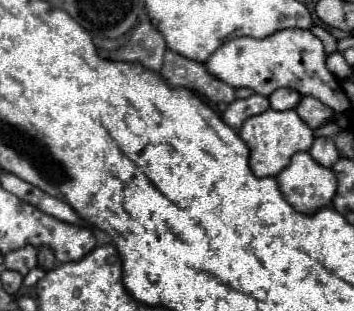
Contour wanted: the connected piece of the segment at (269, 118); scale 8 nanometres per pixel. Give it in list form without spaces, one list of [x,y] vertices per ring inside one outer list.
[[[268,109],[256,117],[250,117],[240,127],[242,141],[250,147],[250,167],[256,177],[274,177],[298,151],[308,151],[314,141],[314,131],[298,117],[296,111],[274,111]]]

